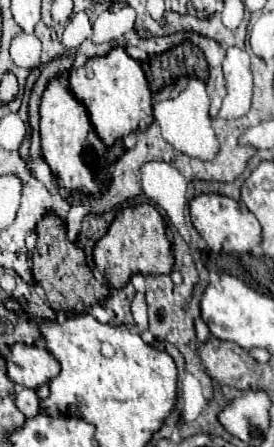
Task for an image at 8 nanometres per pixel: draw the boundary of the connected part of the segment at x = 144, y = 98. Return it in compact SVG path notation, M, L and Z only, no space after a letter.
M114 47L102 57L90 57L84 67L74 67L68 77L72 93L86 105L90 121L98 137L110 147L116 139L126 137L130 131L138 129L138 123L144 119L152 123L152 103L150 89L140 67L140 61L132 59L124 47Z

